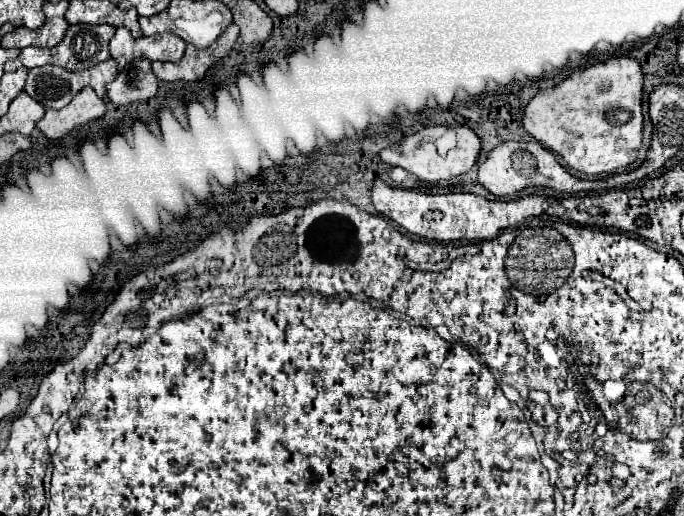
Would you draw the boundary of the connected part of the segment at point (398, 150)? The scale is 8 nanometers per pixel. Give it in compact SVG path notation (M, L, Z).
M433 126L433 128L423 128L421 132L417 134L411 134L407 136L403 142L399 144L393 144L389 148L383 148L381 150L381 160L387 162L389 166L401 166L405 168L407 172L415 174L419 180L425 180L425 182L439 182L439 180L449 180L449 178L455 178L459 174L465 174L475 162L477 162L477 156L479 156L479 150L481 150L481 144L479 144L479 136L467 128L467 126L457 126L453 130L455 134L455 144L447 150L447 154L439 154L437 150L437 138L445 132L447 128L441 128L441 126Z

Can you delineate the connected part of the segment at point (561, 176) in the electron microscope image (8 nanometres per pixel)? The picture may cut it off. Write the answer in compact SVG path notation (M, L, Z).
M513 140L501 142L487 154L485 162L479 164L477 180L495 196L513 196L527 186L547 186L565 194L593 192L593 180L581 180L577 176L571 176L557 162L557 158L549 150L545 150L539 142L513 142Z

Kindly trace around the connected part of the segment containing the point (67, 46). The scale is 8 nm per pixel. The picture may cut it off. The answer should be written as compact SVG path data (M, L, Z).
M71 24L59 46L53 46L53 48L33 48L33 46L23 48L21 54L15 60L7 62L5 72L15 72L21 66L37 68L37 66L45 66L45 64L57 64L57 66L63 66L67 70L91 68L91 66L111 58L109 40L111 40L113 34L115 34L115 28L109 26L109 24L99 24L99 26L93 26L93 24L91 26L87 26L87 24Z

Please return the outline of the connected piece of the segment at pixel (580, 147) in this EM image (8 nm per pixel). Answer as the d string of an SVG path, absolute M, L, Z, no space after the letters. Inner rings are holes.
M627 56L611 58L607 62L573 72L561 84L535 94L535 98L531 98L531 102L525 108L523 126L535 140L539 140L551 152L559 154L577 172L583 172L587 176L619 172L623 166L635 162L637 150L641 146L641 134L643 134L641 92L643 92L643 72L639 62Z

